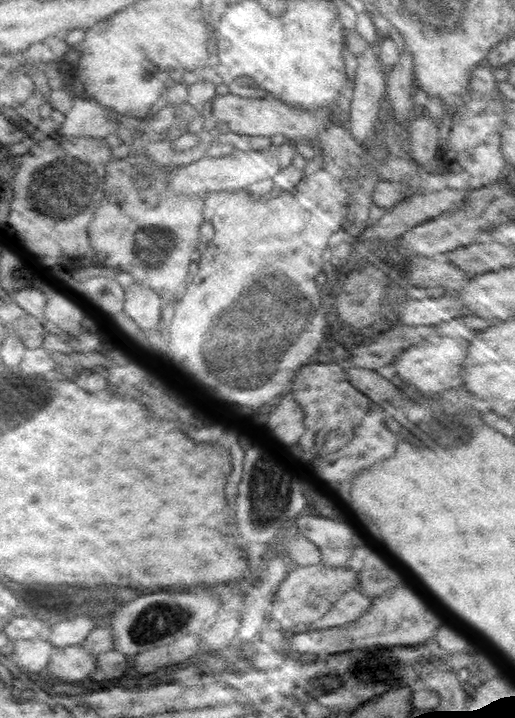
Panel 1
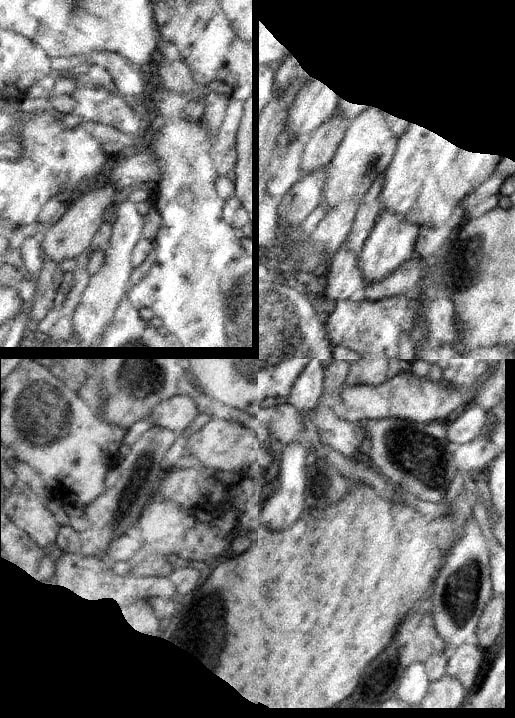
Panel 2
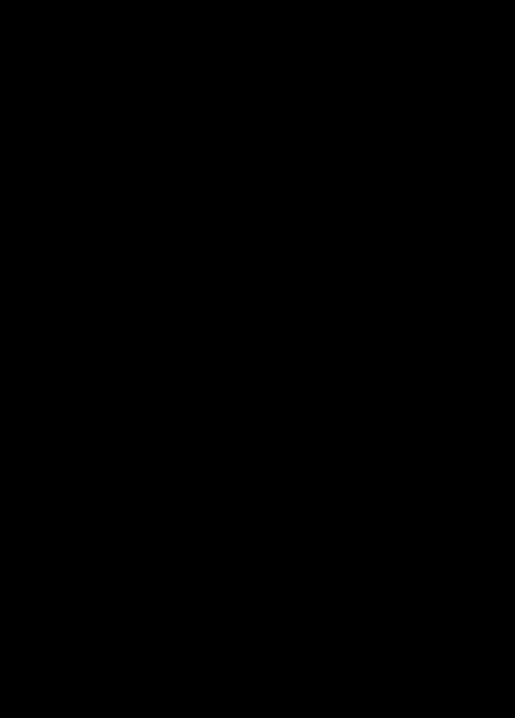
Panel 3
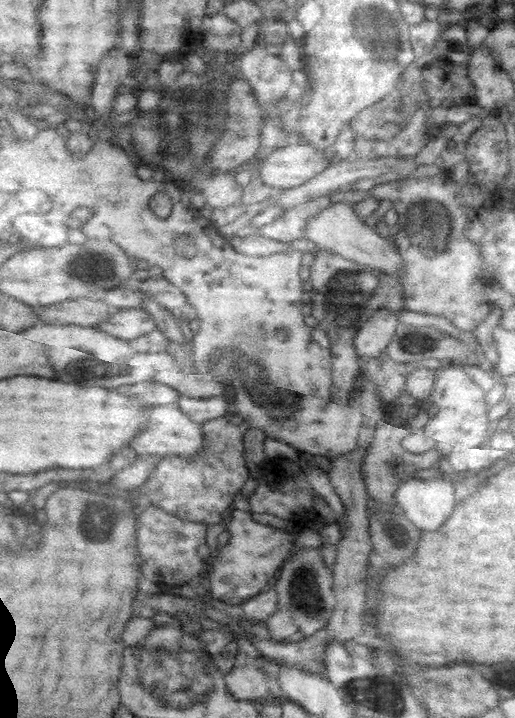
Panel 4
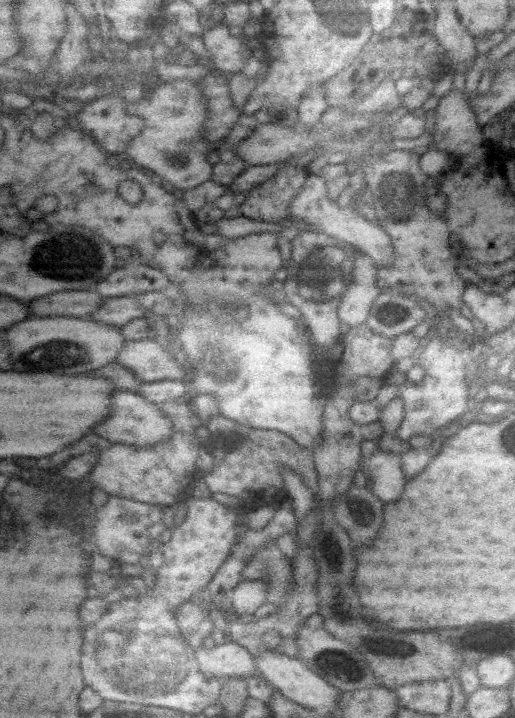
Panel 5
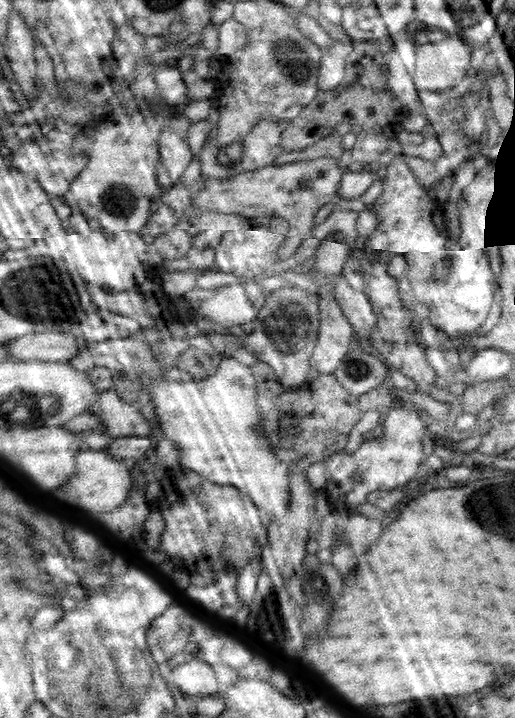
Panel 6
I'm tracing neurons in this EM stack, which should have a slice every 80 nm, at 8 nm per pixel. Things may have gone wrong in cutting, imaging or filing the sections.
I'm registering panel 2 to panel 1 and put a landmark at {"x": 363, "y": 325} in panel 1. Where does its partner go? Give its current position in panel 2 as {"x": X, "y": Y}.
{"x": 321, "y": 263}

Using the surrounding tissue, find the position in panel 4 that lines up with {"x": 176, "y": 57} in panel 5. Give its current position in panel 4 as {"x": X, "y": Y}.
{"x": 213, "y": 73}

